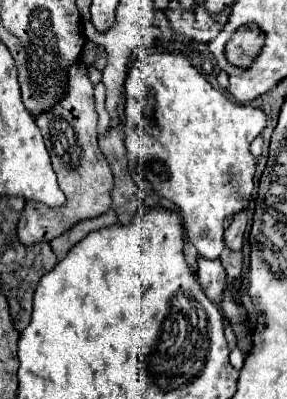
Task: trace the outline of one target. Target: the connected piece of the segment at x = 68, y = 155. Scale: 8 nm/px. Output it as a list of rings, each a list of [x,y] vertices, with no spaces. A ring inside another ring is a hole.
[[[85,63],[71,65],[67,71],[67,89],[63,99],[45,113],[35,115],[35,123],[43,133],[51,165],[57,173],[59,187],[65,193],[63,207],[45,207],[37,201],[27,201],[19,215],[19,241],[31,245],[37,241],[51,241],[65,229],[71,229],[81,219],[93,219],[111,207],[113,175],[105,157],[97,149],[97,111],[93,105],[93,83],[87,77]]]

